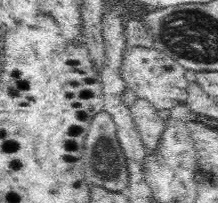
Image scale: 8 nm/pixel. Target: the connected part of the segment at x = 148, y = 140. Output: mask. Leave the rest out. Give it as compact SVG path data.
M144 99L135 100L128 108L143 147L148 153L156 151L165 129L165 122L159 116L159 112Z

